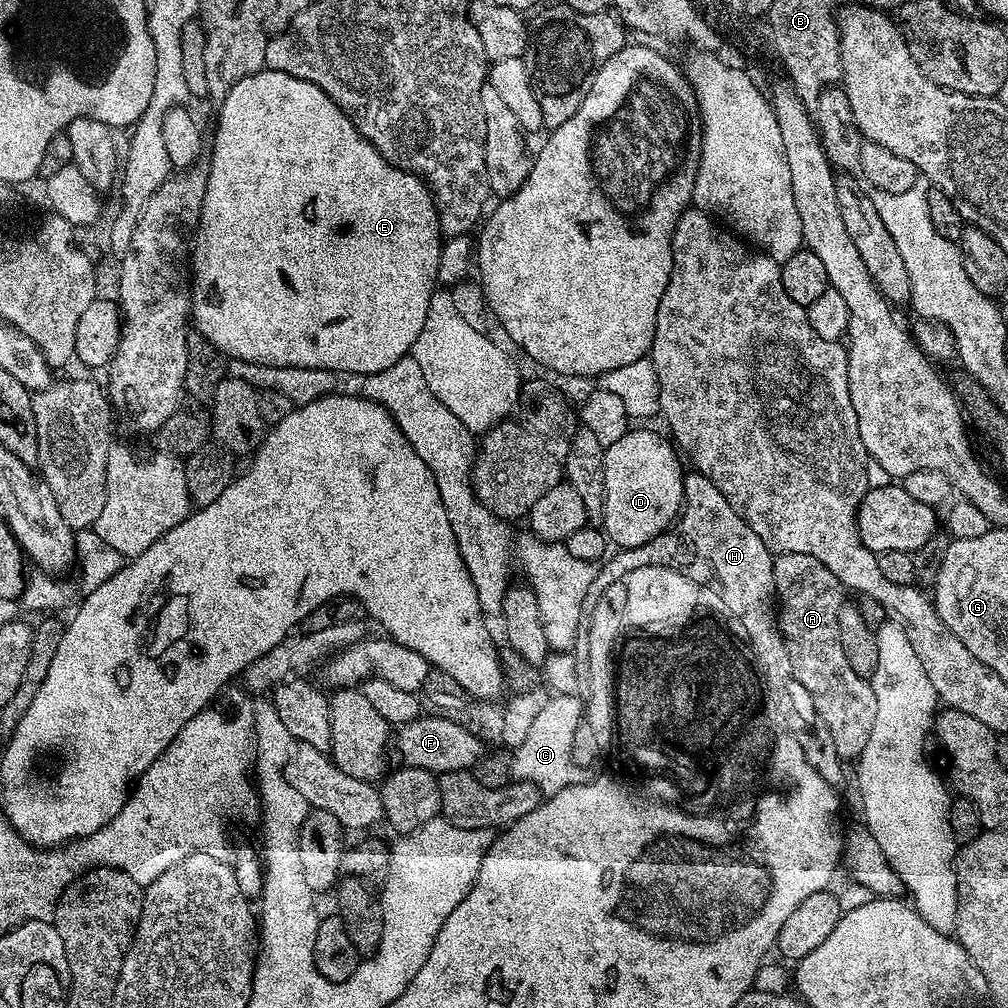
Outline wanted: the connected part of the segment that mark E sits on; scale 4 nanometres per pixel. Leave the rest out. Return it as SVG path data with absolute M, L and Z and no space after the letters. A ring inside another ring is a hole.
M267 70L254 74L250 78L242 78L242 82L238 82L238 86L234 86L234 90L230 90L230 94L226 94L226 98L219 101L218 108L220 108L220 117L216 120L216 137L212 140L212 156L210 155L208 165L206 198L202 202L200 224L195 230L194 247L190 252L190 311L196 331L201 332L215 346L216 351L225 357L233 360L245 360L246 362L258 362L262 366L325 368L337 374L353 372L357 378L386 370L386 366L394 366L394 362L398 362L403 356L411 353L418 334L422 334L422 326L426 326L426 310L430 310L430 298L438 288L436 275L438 274L438 258L440 257L442 243L440 213L436 210L436 199L432 196L432 191L429 190L427 183L414 173L407 172L390 162L386 162L386 158L382 158L382 154L378 154L375 146L369 140L360 136L360 131L354 126L354 122L342 109L321 88L306 82L302 78L294 78L290 74Z

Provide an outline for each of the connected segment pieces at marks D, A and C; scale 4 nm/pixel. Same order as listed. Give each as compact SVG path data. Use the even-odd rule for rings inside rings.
M636 426L604 449L602 531L611 543L616 543L617 549L648 544L650 538L658 538L658 534L673 527L682 511L686 472L680 469L681 457L673 441L664 436L651 432L648 426Z
M779 553L773 559L772 573L776 583L780 633L784 636L786 650L790 650L790 666L794 666L794 678L798 678L798 682L802 682L802 686L806 686L807 692L810 693L810 698L814 698L814 710L818 710L818 718L826 726L826 730L830 730L830 735L834 738L834 750L838 750L841 761L855 761L862 754L862 750L866 750L866 741L870 739L870 730L874 730L874 714L878 711L878 702L874 699L871 679L854 674L854 670L850 670L850 662L846 662L846 653L842 651L842 638L838 635L838 610L846 602L846 596L844 596L846 595L846 589L838 578L834 578L834 574L830 574L830 570L826 570L826 566L822 566L822 562L818 562L818 558L814 558L810 554Z
M549 695L546 706L531 723L522 745L511 753L511 775L515 779L538 785L545 797L552 796L563 788L585 783L584 768L576 764L576 756L572 753L576 748L576 731L582 728L584 719L585 701L579 695Z

